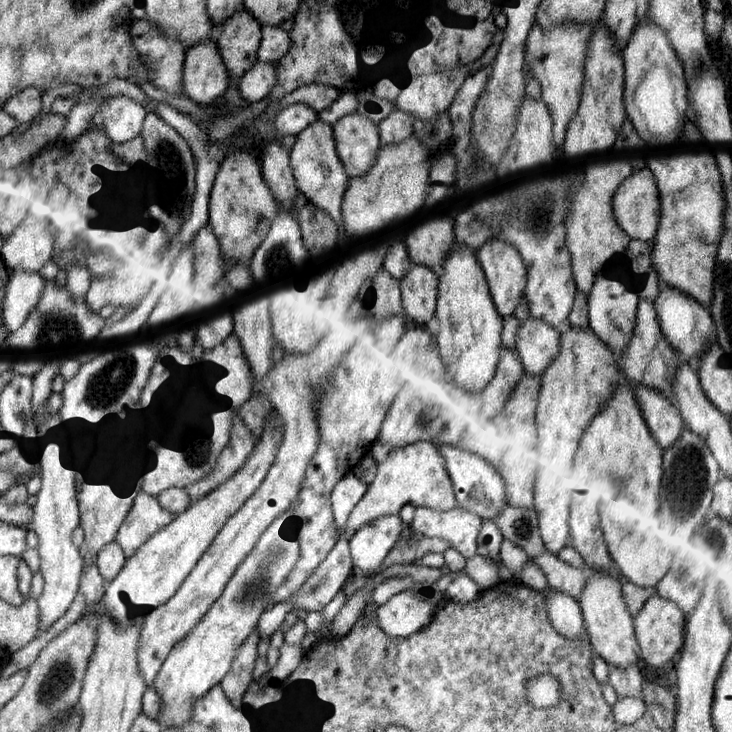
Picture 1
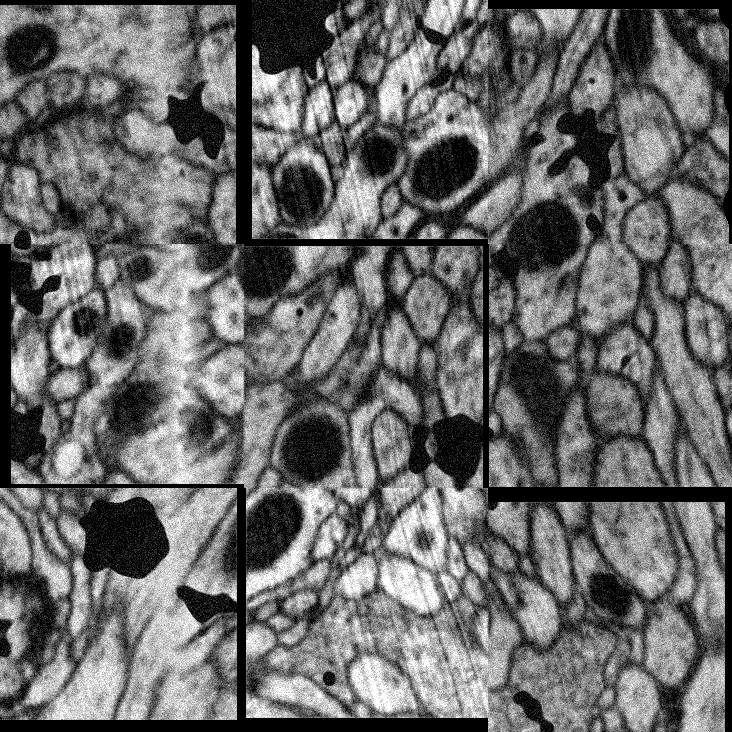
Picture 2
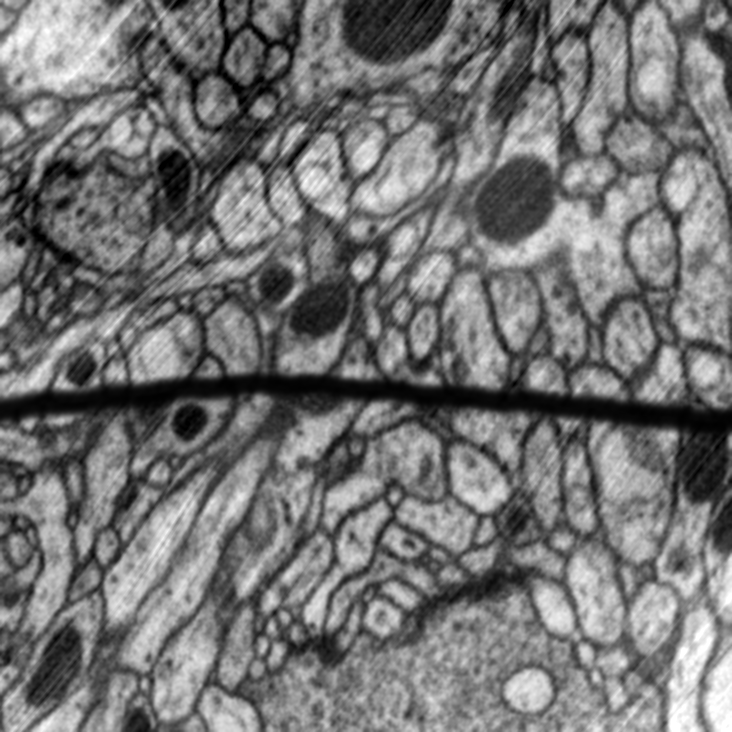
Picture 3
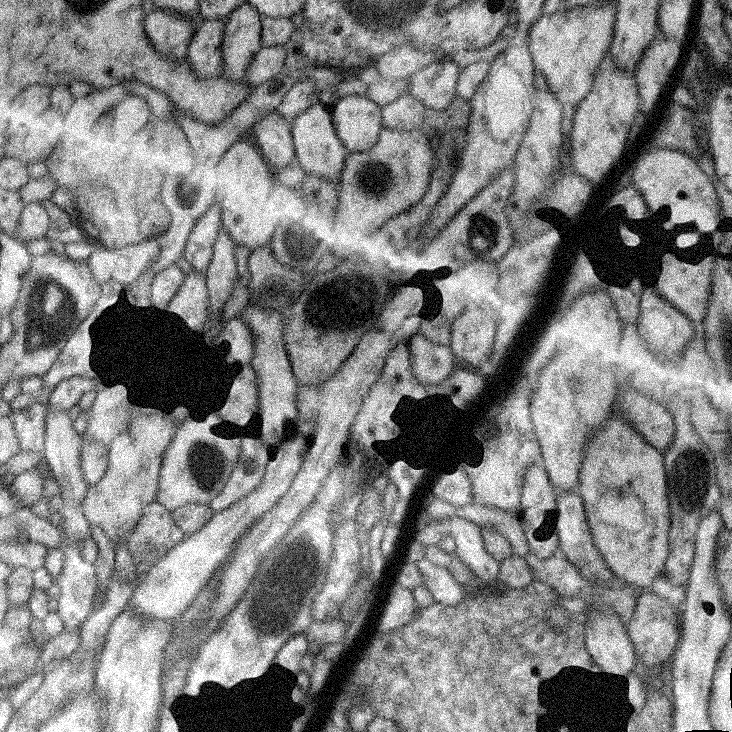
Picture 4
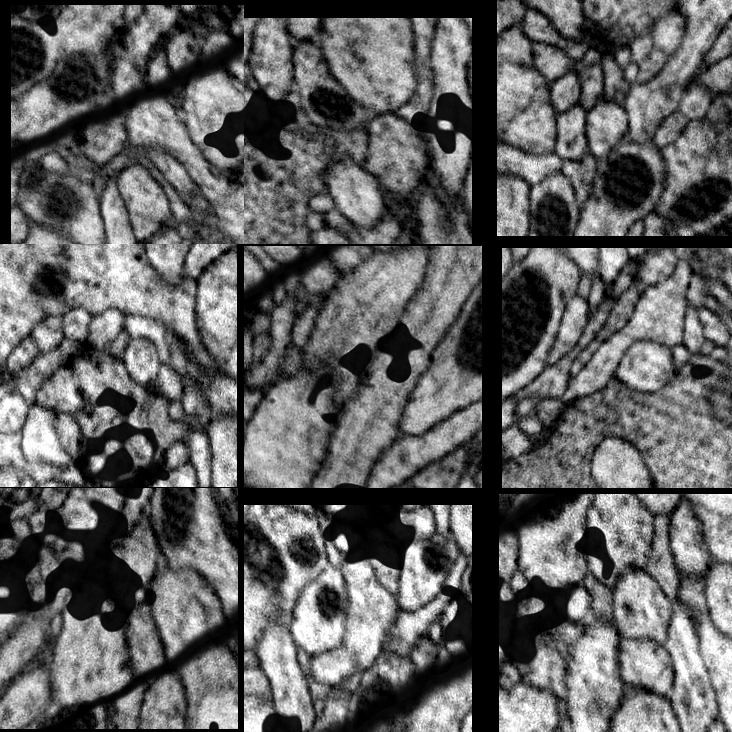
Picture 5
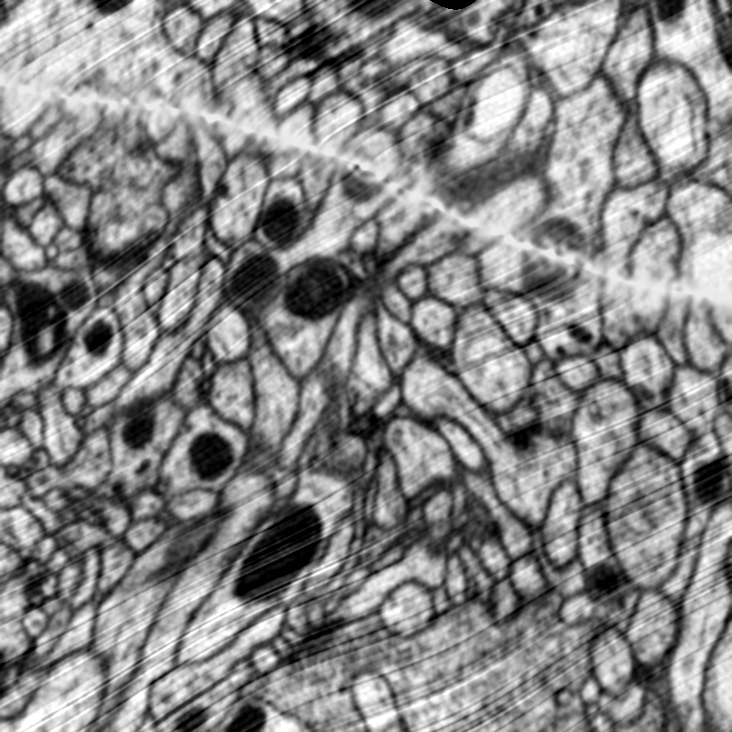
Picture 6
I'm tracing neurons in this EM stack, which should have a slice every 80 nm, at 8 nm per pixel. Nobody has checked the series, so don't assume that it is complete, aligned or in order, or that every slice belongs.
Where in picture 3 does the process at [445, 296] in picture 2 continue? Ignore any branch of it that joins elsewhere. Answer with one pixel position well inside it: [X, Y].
[424, 333]

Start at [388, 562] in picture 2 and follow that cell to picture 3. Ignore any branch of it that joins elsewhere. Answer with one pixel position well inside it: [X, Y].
[383, 619]

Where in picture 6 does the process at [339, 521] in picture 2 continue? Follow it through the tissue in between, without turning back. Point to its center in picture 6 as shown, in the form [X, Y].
[338, 550]

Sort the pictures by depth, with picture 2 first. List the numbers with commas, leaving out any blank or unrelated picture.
2, 5, 6, 4, 1, 3

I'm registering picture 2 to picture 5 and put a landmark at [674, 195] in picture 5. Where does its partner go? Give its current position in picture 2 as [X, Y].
[425, 164]

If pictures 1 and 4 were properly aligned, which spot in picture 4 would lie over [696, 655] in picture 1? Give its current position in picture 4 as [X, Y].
[690, 654]

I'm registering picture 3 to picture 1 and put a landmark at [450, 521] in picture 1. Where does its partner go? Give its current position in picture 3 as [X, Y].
[438, 516]

